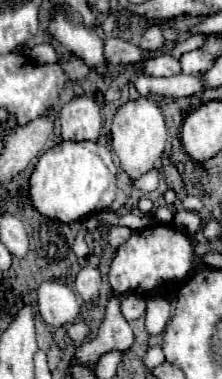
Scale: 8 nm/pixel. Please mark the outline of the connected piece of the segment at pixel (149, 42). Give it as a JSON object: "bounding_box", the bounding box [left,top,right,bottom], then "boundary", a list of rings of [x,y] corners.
{"bounding_box":[140,26,164,50],"boundary":[[[150,26],[144,36],[142,36],[142,42],[140,42],[140,48],[142,50],[160,50],[164,48],[164,34],[162,34],[162,28],[160,26]]]}

